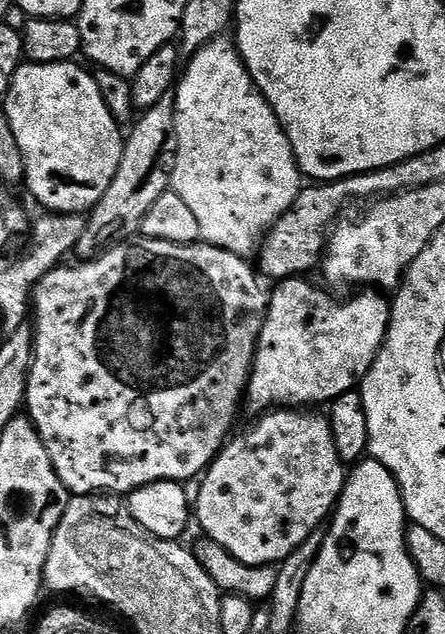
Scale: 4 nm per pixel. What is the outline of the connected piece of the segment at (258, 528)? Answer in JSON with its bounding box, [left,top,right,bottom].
[193,407,348,567]

